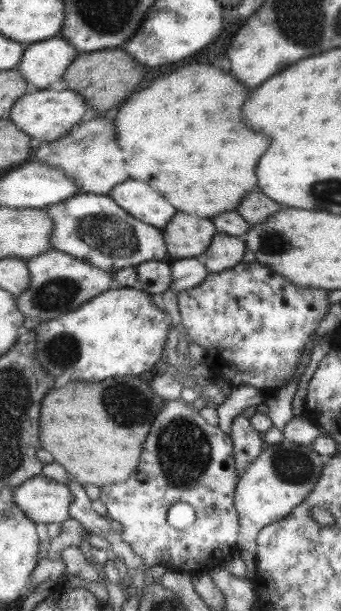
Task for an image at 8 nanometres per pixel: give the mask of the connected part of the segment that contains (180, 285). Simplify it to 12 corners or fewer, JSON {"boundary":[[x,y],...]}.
{"boundary":[[196,258],[172,260],[168,290],[199,286],[209,273]]}

